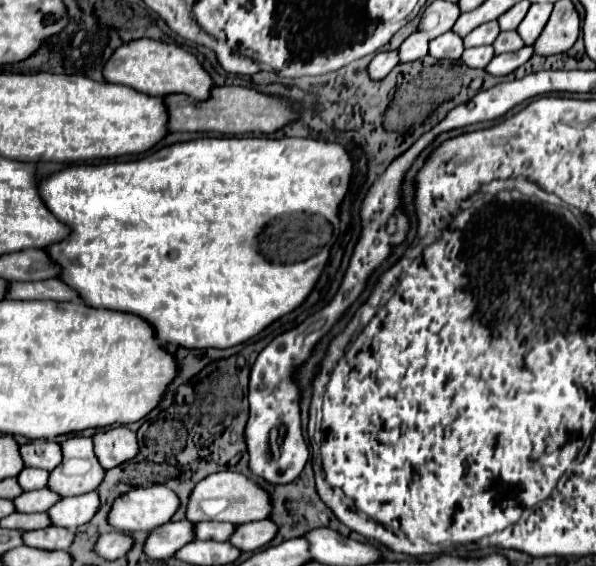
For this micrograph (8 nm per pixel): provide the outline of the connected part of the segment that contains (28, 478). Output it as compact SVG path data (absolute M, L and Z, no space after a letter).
M26 467L18 473L18 483L22 487L22 491L34 491L34 489L44 489L46 481L48 481L48 471L44 469L32 469Z

